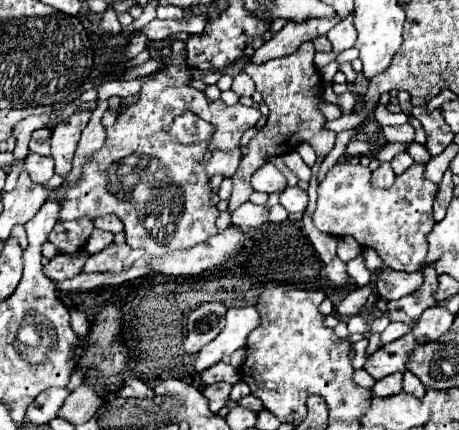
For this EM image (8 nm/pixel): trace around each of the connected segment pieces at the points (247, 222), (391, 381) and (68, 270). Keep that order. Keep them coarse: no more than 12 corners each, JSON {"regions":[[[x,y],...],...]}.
{"regions":[[[249,201],[231,213],[233,225],[259,227],[269,211]],[[393,373],[375,383],[377,397],[401,391],[403,373]],[[57,255],[43,265],[51,281],[65,281],[81,271],[85,255]]]}

